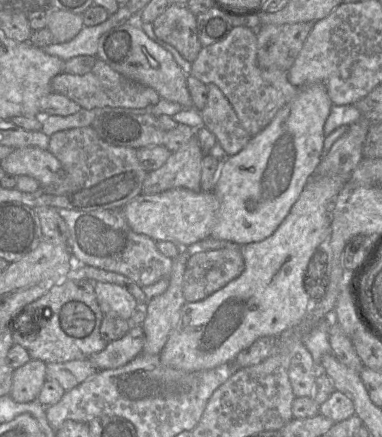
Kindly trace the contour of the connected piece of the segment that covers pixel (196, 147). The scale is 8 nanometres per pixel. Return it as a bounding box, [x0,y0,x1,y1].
[142,136,202,195]

